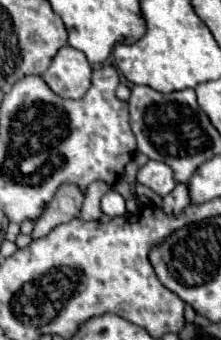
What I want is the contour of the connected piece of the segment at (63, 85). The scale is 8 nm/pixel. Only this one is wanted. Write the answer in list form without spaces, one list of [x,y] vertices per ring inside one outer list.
[[[66,45],[56,53],[42,79],[56,95],[80,99],[90,87],[90,73],[92,67],[86,61],[86,55]]]

